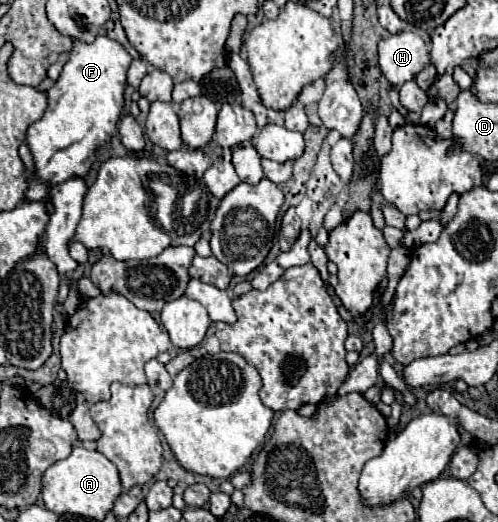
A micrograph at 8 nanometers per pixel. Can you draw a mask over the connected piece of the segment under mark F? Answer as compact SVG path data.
M99 35L91 45L73 43L71 59L55 85L47 91L49 107L45 115L27 131L27 145L33 153L37 173L29 177L25 199L41 201L51 185L85 177L97 159L97 149L105 147L117 131L117 121L123 109L125 73L131 65L131 55L107 35Z

